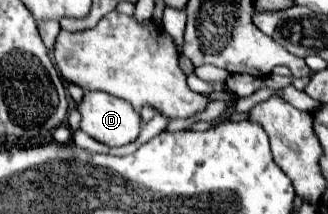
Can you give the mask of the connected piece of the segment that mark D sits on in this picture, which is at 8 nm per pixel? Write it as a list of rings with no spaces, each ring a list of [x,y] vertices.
[[[87,91],[77,109],[83,115],[81,129],[109,147],[123,147],[139,137],[141,115],[119,97]]]

